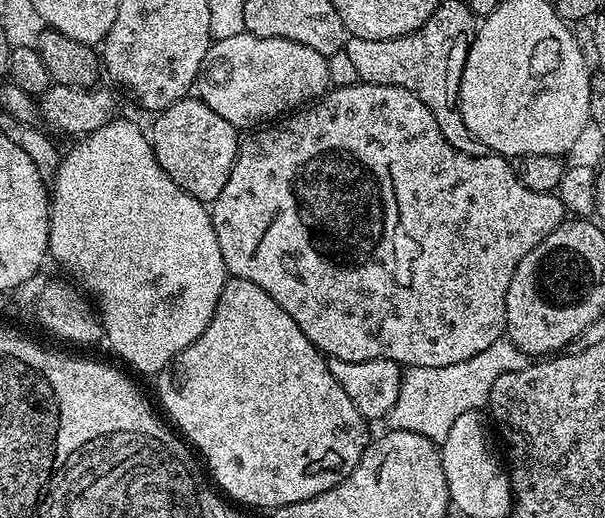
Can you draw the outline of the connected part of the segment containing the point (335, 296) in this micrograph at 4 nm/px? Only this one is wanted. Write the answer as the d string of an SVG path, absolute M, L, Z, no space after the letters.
M364 83L333 87L308 107L298 108L276 123L254 128L248 135L250 137L240 138L231 175L227 175L223 191L211 202L215 239L219 239L223 263L229 277L247 279L255 283L255 287L263 287L263 291L299 323L299 331L303 331L326 358L391 359L402 367L447 367L447 363L463 363L463 359L479 355L479 351L491 347L491 343L505 333L505 300L515 267L519 267L527 251L543 243L547 234L558 229L567 217L556 192L540 193L523 187L514 166L506 158L500 155L472 157L455 151L455 147L443 139L435 115L403 87Z

